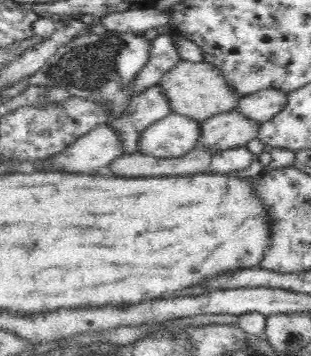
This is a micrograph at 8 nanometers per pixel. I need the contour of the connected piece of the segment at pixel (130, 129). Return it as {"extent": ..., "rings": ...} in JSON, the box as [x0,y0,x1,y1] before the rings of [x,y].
{"extent":[110,84,171,153],"rings":[[[160,84],[145,89],[130,99],[129,111],[120,119],[114,119],[110,126],[120,134],[124,153],[138,152],[138,141],[149,125],[171,115],[170,102]]]}

